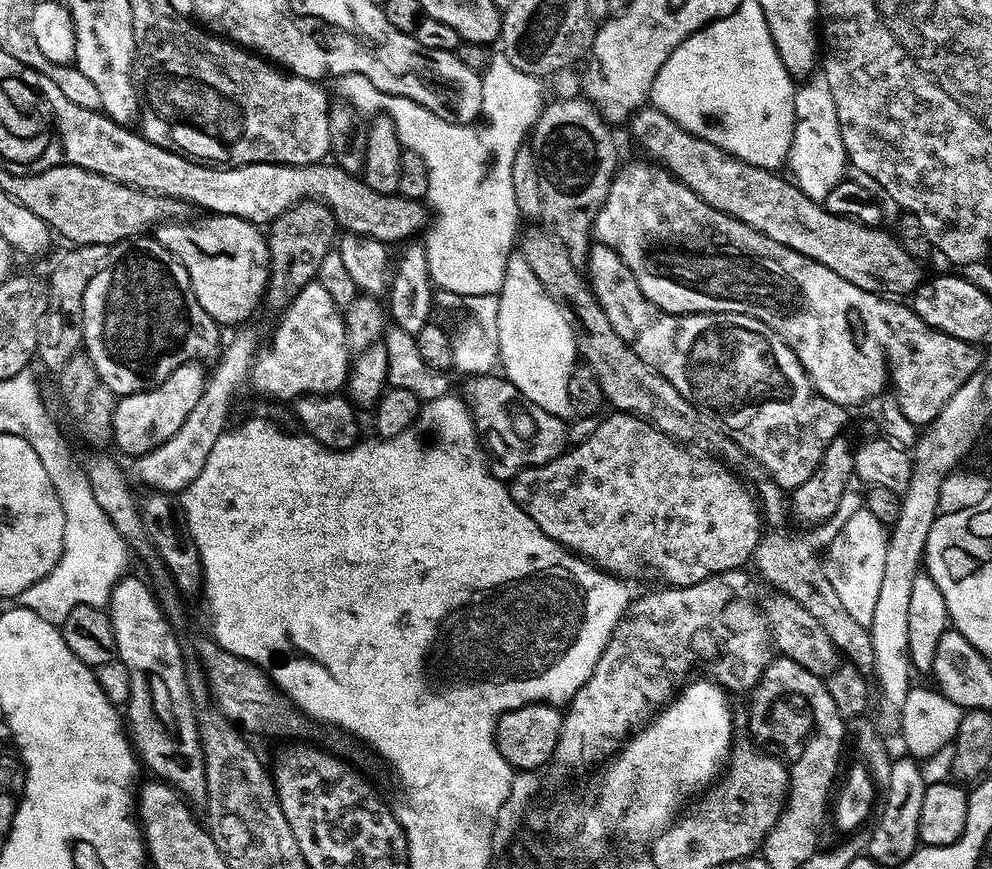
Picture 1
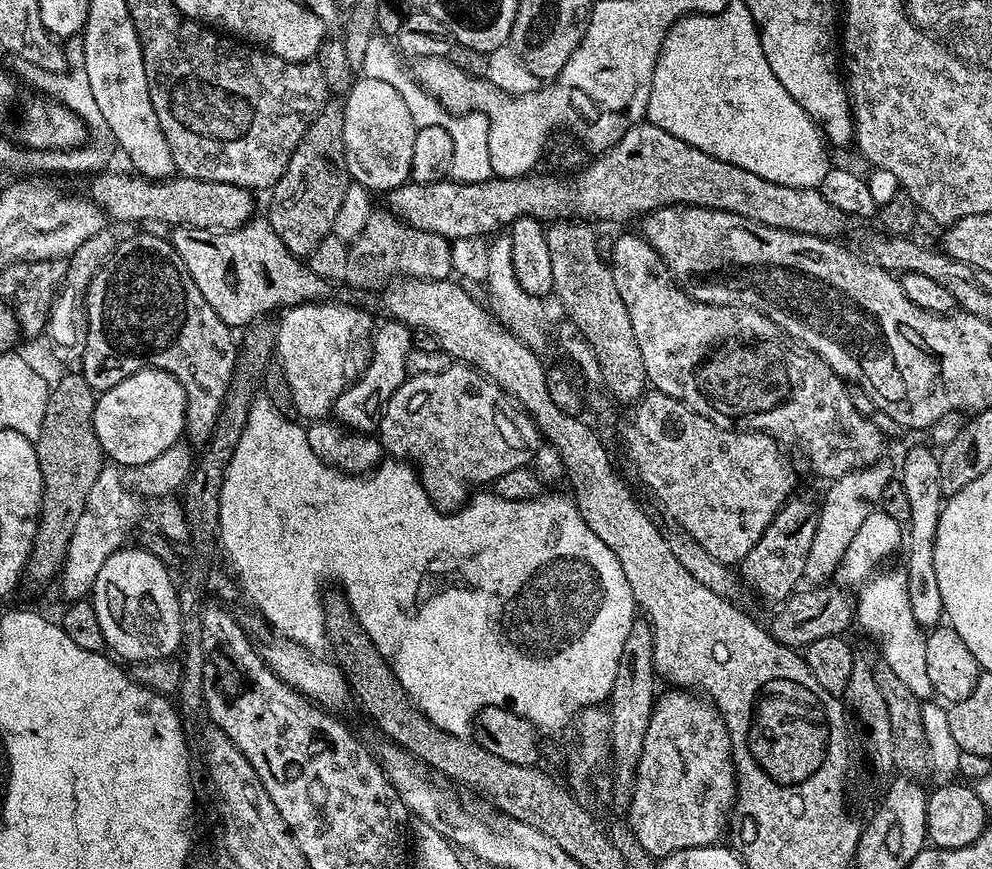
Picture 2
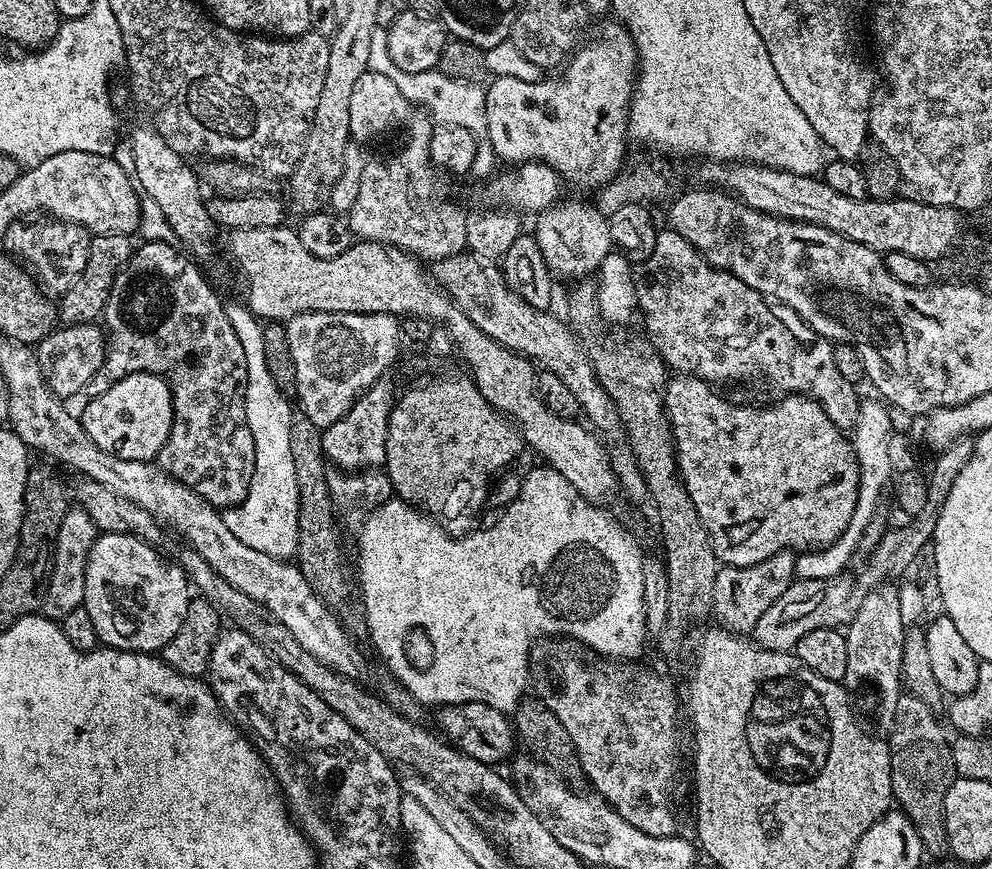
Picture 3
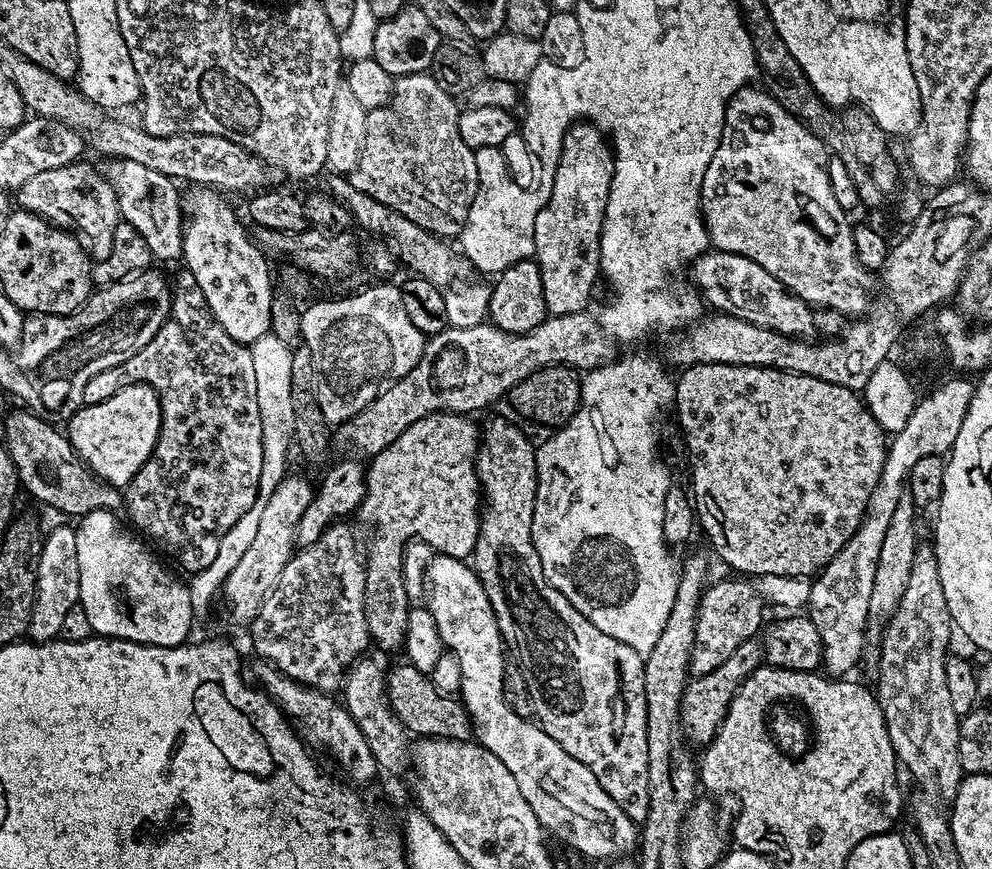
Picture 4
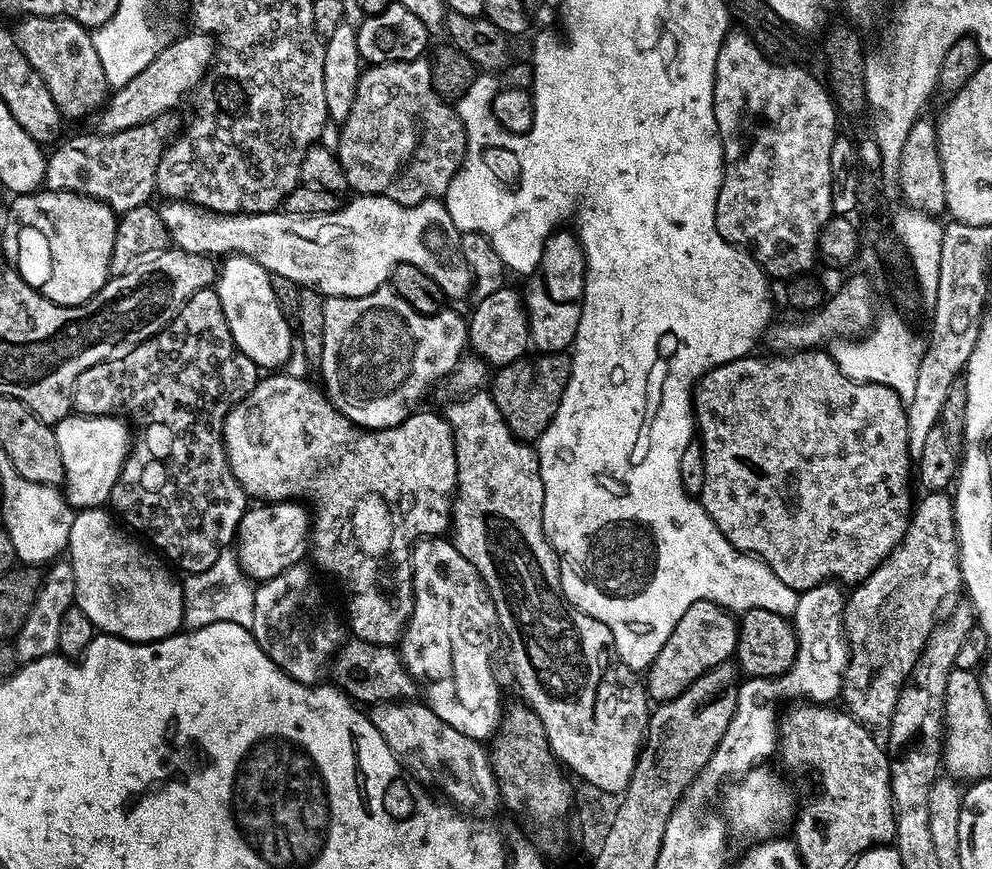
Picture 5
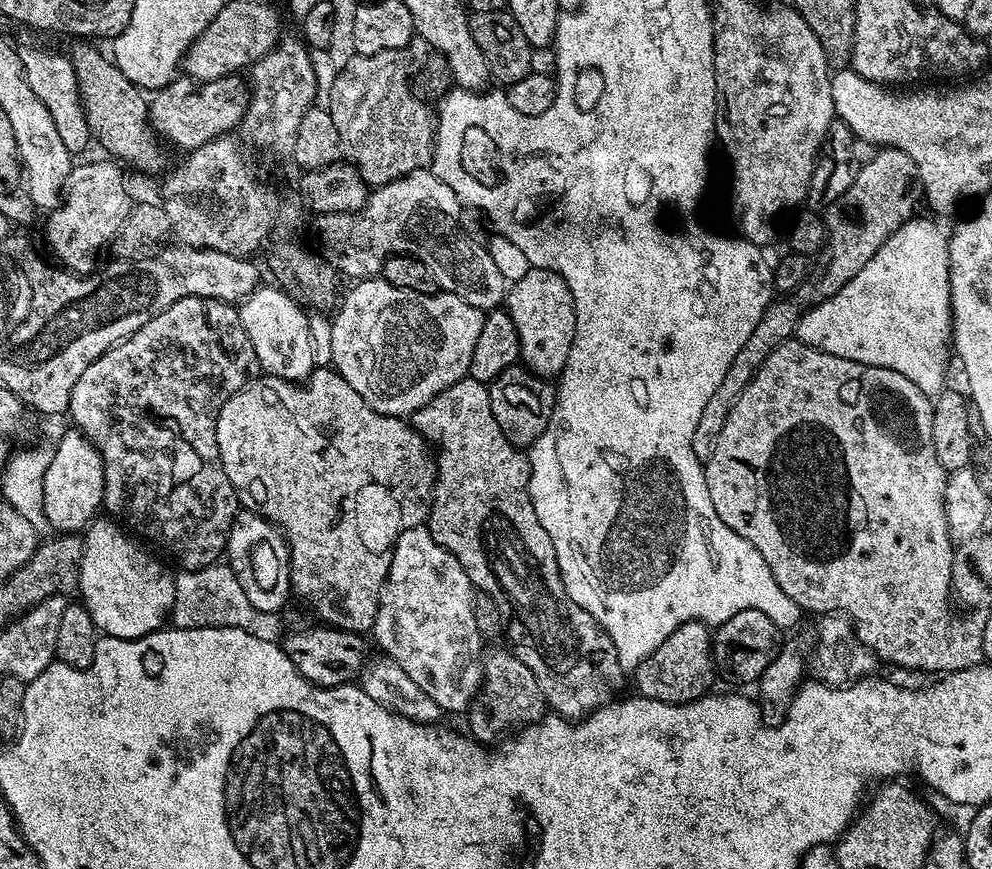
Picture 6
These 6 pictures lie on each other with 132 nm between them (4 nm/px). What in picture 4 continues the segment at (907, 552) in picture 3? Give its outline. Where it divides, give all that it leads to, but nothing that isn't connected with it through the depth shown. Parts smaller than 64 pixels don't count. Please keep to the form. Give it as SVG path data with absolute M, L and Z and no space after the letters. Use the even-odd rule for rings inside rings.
M755 636L742 642L738 650L726 662L722 662L722 666L718 666L718 670L695 677L684 689L684 702L680 705L680 719L685 733L691 739L693 736L700 746L706 746L712 741L720 729L721 722L724 721L734 694L742 686L744 679L755 669L763 667L764 663L764 643Z

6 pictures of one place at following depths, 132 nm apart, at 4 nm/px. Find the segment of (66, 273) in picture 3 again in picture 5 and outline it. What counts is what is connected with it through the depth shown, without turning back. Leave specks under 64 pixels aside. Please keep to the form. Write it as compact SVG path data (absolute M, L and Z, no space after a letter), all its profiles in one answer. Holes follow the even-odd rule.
M165 114L118 133L72 136L47 157L44 184L53 192L77 192L109 204L119 214L149 203L156 192L156 175L165 148L181 131L176 114Z

